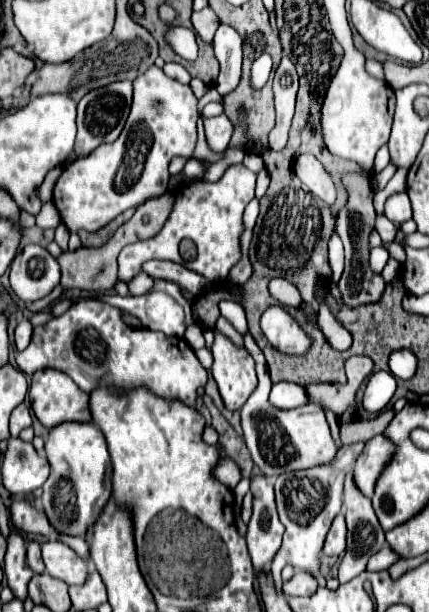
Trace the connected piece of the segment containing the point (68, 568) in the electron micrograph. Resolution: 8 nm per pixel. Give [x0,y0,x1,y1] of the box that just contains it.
[41,541,89,585]

